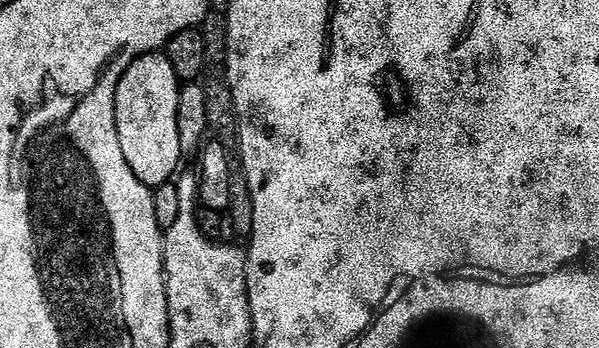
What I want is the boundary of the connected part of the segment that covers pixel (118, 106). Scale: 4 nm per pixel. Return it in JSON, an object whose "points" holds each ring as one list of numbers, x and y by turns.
{"points":[[164,53,139,55,118,81,114,101,118,145,122,145,122,157,126,157,126,165,130,165,134,177,153,189,169,182,182,162,178,141,181,86,174,65]]}

